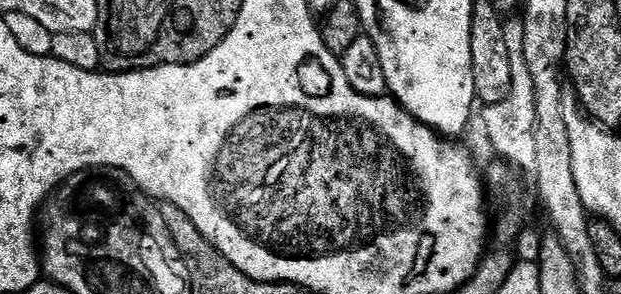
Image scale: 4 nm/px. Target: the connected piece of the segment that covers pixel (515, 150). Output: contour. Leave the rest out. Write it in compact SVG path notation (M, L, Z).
M517 17L505 19L507 53L511 53L511 89L503 101L488 104L485 110L485 135L493 146L493 155L520 169L532 169L535 165L535 85L523 57L524 22Z

